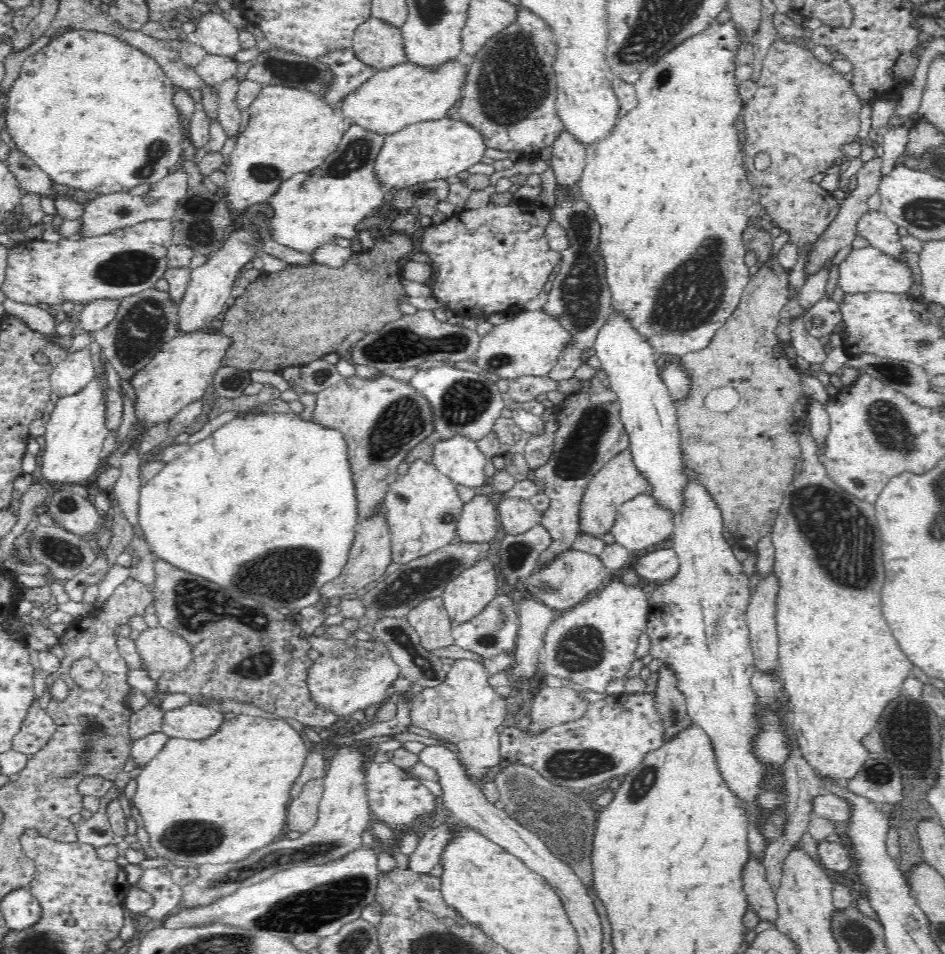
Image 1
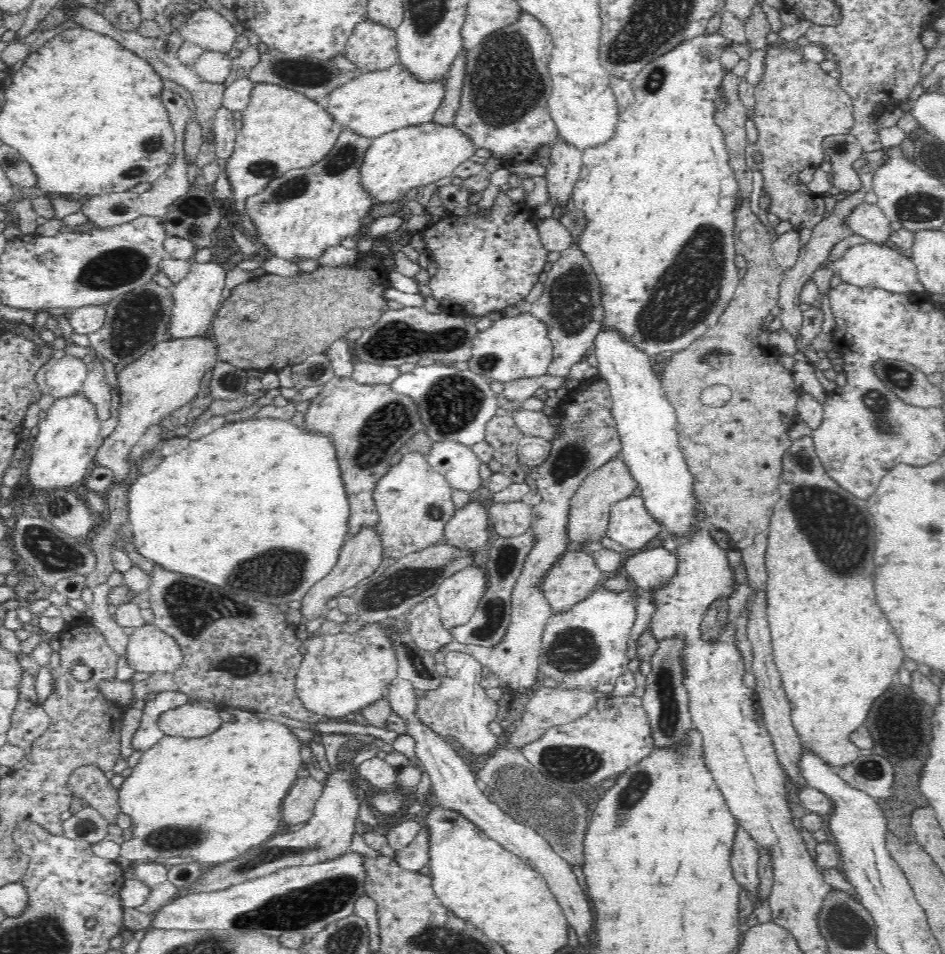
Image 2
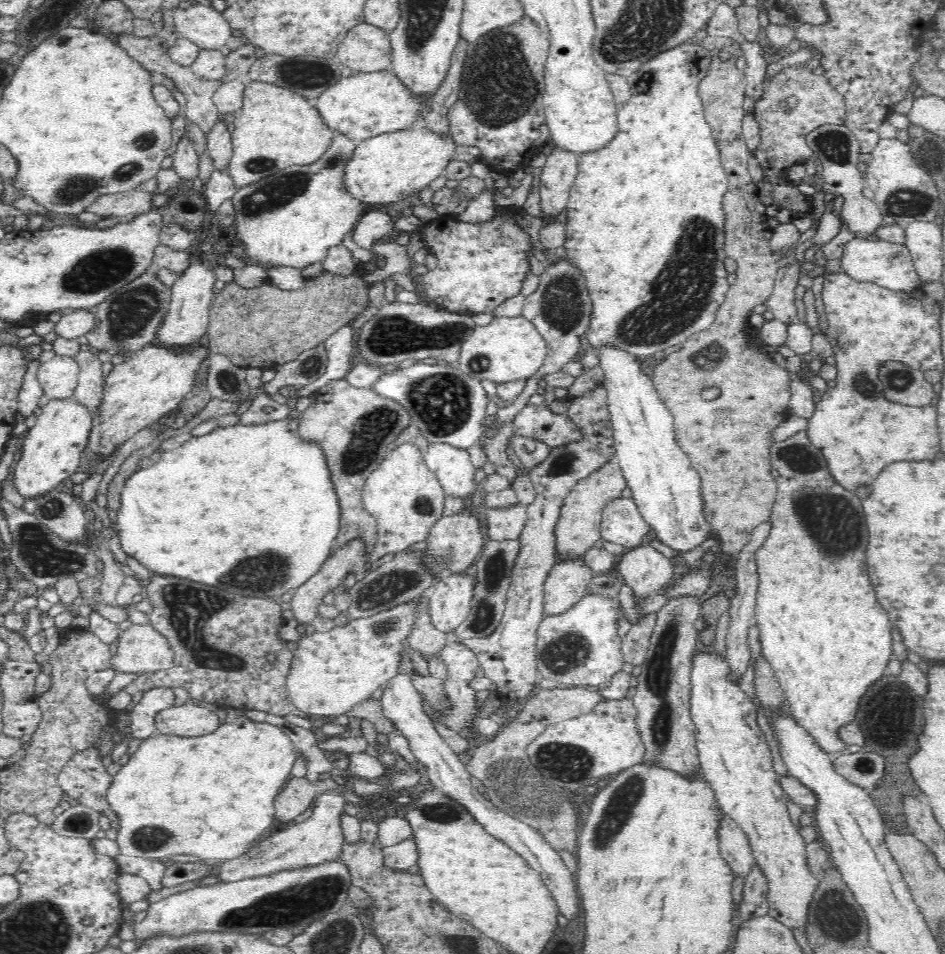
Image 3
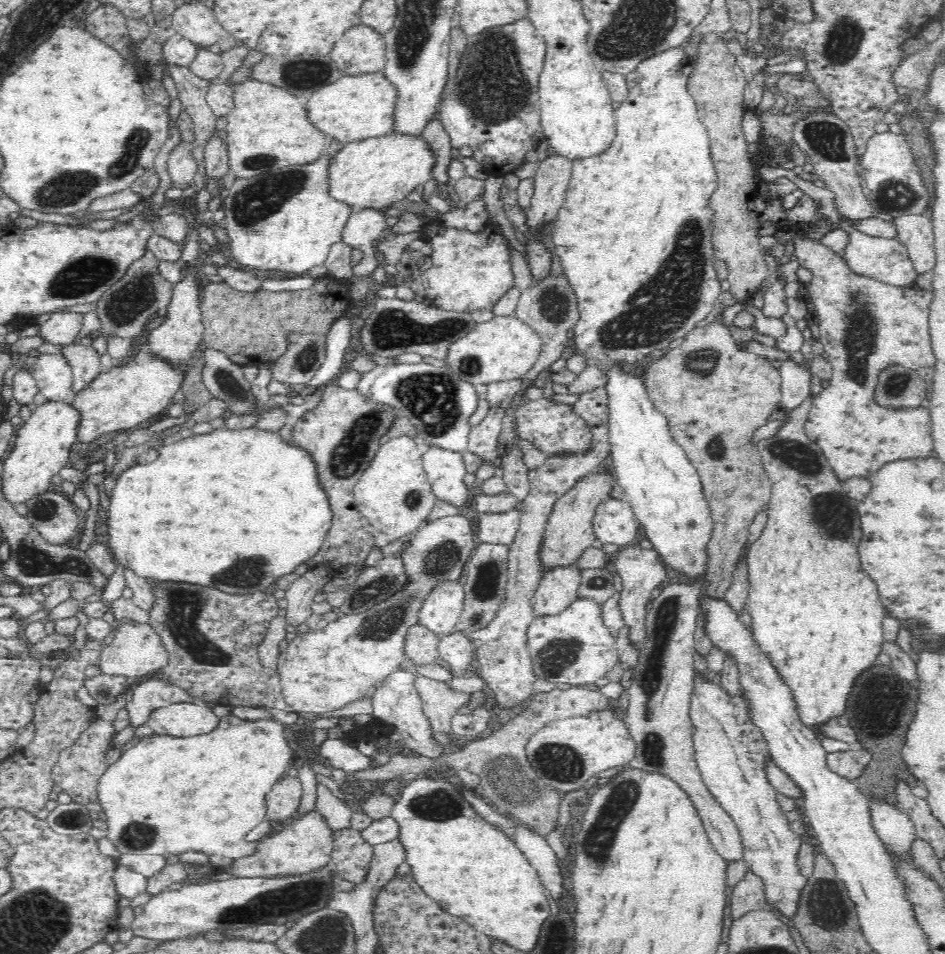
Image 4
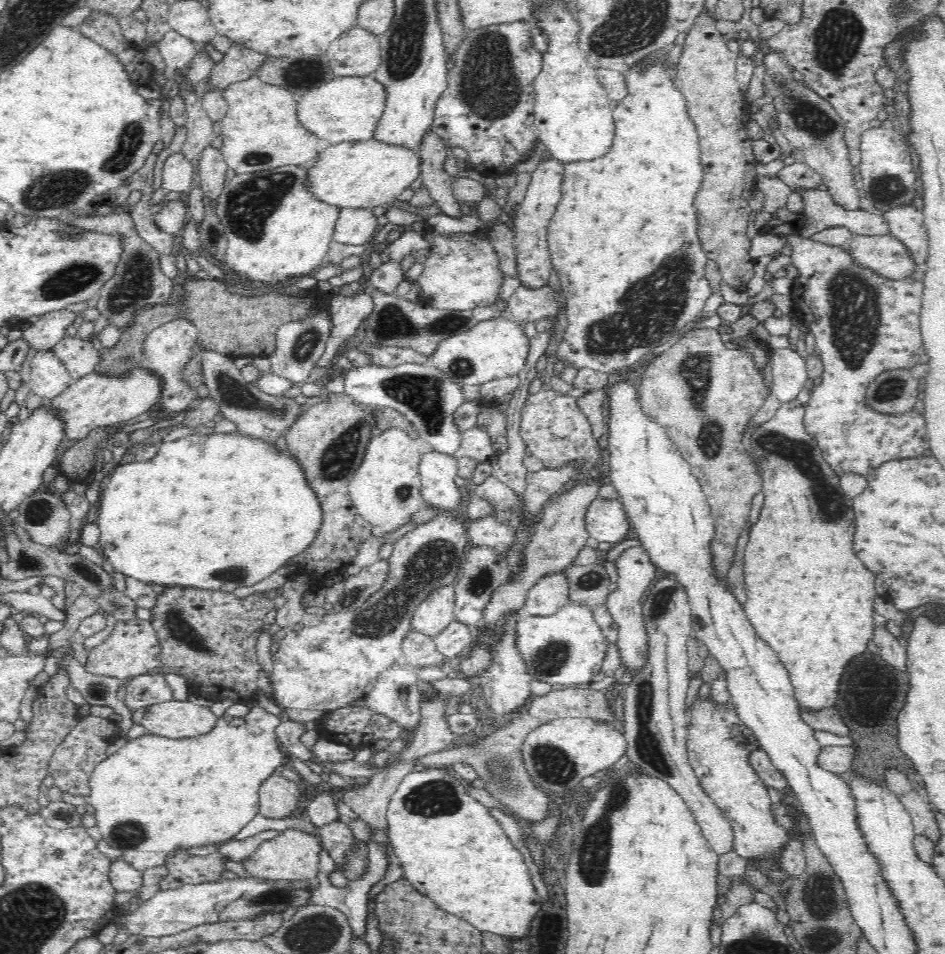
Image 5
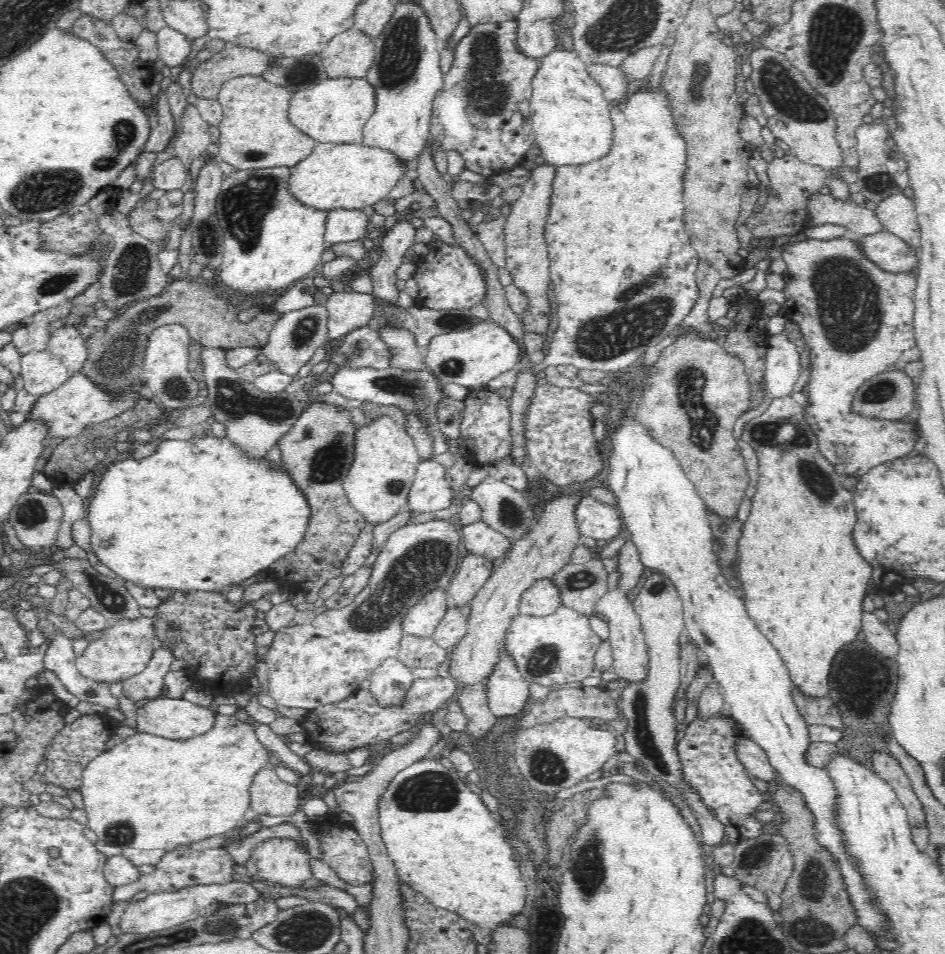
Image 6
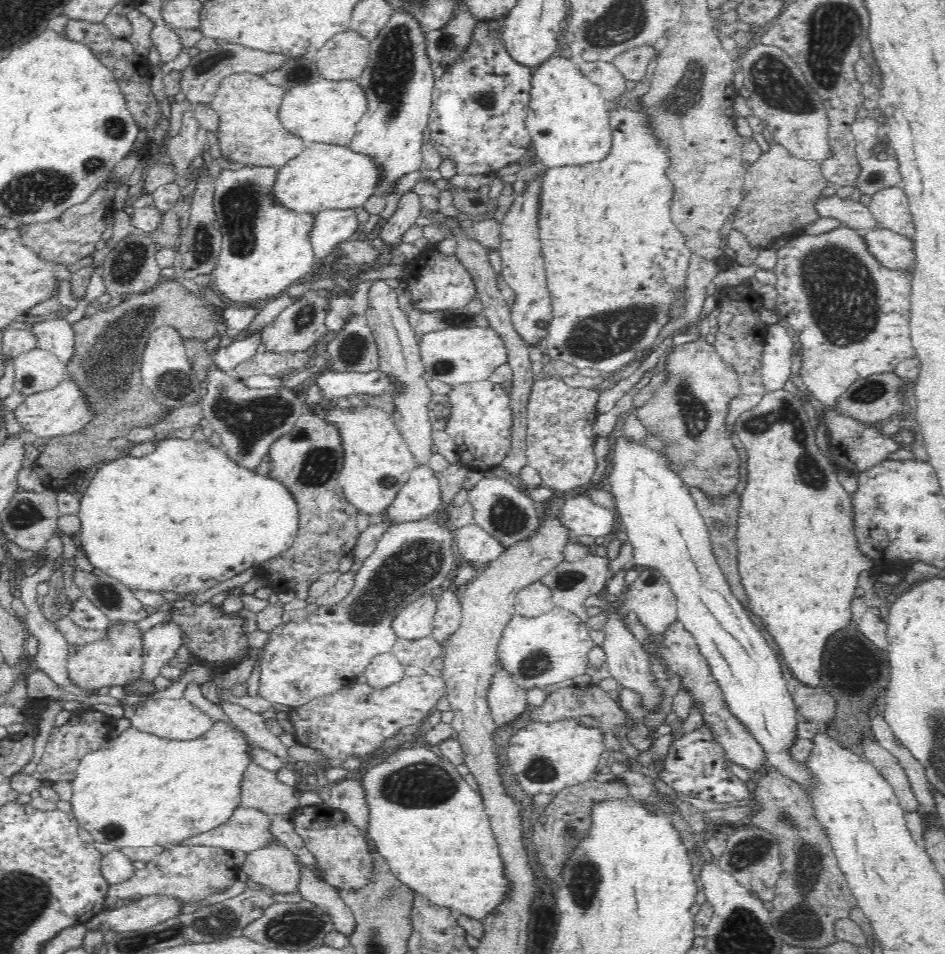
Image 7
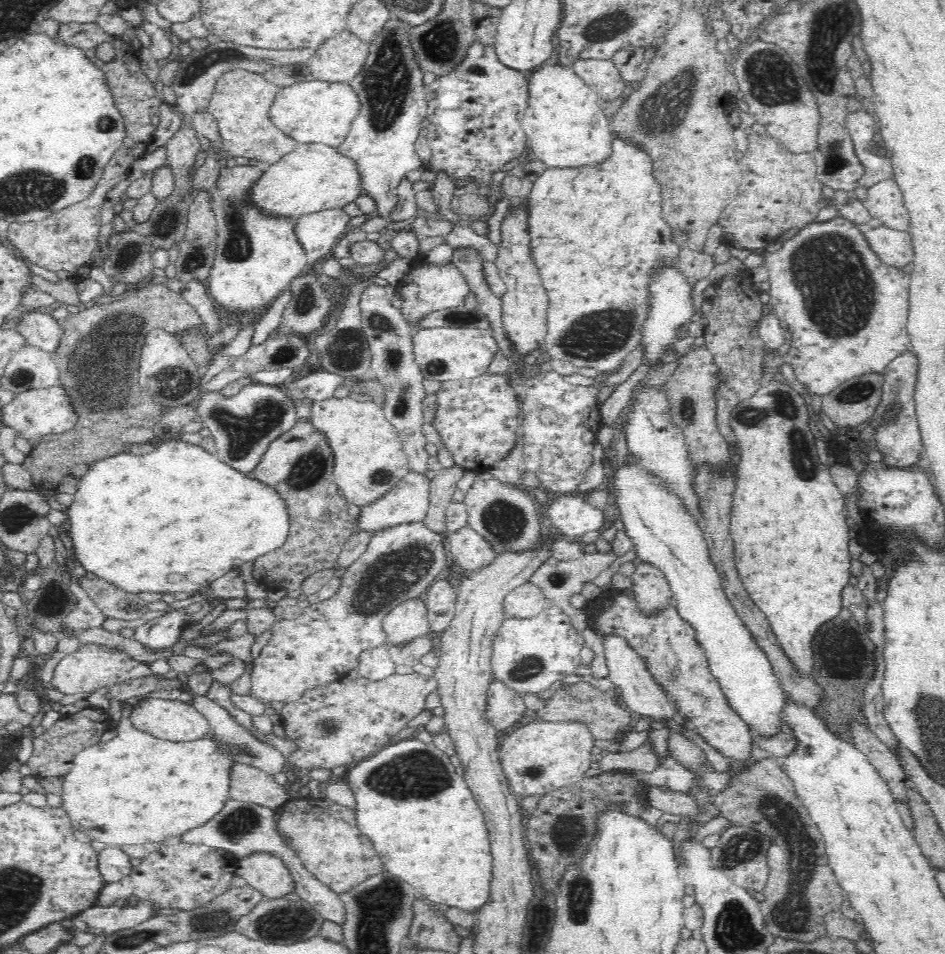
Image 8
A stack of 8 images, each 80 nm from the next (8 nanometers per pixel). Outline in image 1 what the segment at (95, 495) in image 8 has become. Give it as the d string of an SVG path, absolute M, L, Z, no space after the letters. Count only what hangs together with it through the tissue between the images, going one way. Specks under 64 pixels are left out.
M266 409L254 411L244 418L234 418L227 424L211 433L208 438L190 446L188 452L180 454L172 462L166 462L158 474L143 479L137 488L137 511L135 520L141 531L150 554L159 562L166 562L178 570L183 570L200 579L206 578L218 587L236 590L240 596L252 600L262 601L271 607L280 609L300 610L313 606L319 599L318 592L322 584L332 580L346 562L347 552L352 544L355 529L358 524L356 518L356 499L353 496L353 482L349 478L349 466L346 455L344 434L331 428L324 428L311 421L304 421L299 415L291 411L273 413Z

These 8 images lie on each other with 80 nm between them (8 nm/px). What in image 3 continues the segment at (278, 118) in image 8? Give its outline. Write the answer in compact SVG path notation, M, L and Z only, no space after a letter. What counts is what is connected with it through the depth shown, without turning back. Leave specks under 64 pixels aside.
M388 70L340 77L336 84L318 94L314 109L328 130L334 130L350 140L364 140L380 134L398 132L416 124L416 120L422 118L424 107L420 100L411 98L411 94Z

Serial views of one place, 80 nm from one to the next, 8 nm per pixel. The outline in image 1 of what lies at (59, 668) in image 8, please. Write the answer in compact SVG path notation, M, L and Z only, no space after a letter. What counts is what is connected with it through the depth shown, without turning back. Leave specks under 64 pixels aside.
M160 626L140 631L133 641L142 660L140 666L149 674L182 671L192 660L189 644Z

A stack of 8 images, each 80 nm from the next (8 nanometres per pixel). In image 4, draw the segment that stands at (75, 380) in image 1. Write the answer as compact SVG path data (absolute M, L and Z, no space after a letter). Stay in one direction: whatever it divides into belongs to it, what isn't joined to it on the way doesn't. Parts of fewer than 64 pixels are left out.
M40 354L38 360L34 362L32 378L36 381L39 394L47 398L47 401L56 400L56 402L60 402L60 400L66 400L72 394L72 369L60 354Z

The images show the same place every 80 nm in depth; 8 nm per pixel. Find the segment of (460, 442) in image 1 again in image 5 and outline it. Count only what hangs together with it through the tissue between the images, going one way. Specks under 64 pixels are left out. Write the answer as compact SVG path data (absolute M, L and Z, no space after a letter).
M430 451L421 456L418 470L420 484L419 496L424 507L435 508L435 510L442 510L444 512L453 512L464 498L456 485L454 478L457 474L457 459L453 456L440 454L435 451Z

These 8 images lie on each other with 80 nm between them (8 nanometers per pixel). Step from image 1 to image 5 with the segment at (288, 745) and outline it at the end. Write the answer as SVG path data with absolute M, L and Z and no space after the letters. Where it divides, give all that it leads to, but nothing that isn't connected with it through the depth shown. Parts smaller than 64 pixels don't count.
M258 699L253 702L250 706L250 710L248 710L248 714L243 718L232 717L227 714L220 716L217 718L214 728L203 735L174 740L150 733L142 734L142 736L128 741L122 748L118 748L112 756L104 757L104 760L98 761L89 772L88 787L90 787L90 792L87 796L88 802L94 807L94 820L96 820L96 828L98 828L100 834L102 834L101 839L111 847L122 850L124 850L126 846L132 846L134 849L140 851L164 852L168 855L180 849L188 850L195 847L212 846L216 847L217 852L224 854L224 856L232 862L235 863L238 861L241 863L244 859L254 854L264 841L270 840L280 834L279 831L268 830L243 840L239 840L235 837L235 835L258 814L258 788L260 788L262 780L266 780L266 777L272 771L283 766L284 750L279 745L280 742L278 742L278 738L276 738L276 734L274 734L273 731L281 719L282 715L277 710Z

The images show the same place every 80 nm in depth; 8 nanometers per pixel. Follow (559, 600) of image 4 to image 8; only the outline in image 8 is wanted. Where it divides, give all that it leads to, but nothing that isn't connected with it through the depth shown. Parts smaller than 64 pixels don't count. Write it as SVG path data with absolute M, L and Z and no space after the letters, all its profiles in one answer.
M524 583L510 590L503 598L501 606L503 606L504 616L524 616L526 612L542 610L544 596L538 587Z

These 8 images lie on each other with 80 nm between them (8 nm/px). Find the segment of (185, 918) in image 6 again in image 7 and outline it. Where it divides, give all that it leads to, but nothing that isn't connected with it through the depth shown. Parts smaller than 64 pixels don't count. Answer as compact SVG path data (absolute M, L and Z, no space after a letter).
M148 896L136 901L132 900L129 906L115 907L114 910L104 908L95 912L82 926L86 931L107 932L136 932L148 926L160 924L164 920L182 914L182 904L175 902L170 896Z

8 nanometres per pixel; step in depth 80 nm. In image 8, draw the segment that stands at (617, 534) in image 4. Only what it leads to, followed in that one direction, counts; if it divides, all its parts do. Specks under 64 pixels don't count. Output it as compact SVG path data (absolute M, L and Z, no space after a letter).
M578 493L564 494L546 506L546 516L552 528L564 538L579 540L589 532L606 528L604 510L586 504Z

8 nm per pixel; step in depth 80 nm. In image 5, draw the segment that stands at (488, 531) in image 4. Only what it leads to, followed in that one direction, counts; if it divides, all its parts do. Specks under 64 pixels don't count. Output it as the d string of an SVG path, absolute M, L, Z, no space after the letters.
M491 516L467 522L465 535L472 546L493 548L497 554L503 556L515 543L515 531L501 522L496 522Z

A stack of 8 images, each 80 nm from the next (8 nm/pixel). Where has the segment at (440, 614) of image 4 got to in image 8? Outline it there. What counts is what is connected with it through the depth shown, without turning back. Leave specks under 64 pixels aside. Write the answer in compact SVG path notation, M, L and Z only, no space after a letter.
M406 600L398 604L380 622L386 647L398 646L419 636L429 635L429 625L425 604L420 600Z

